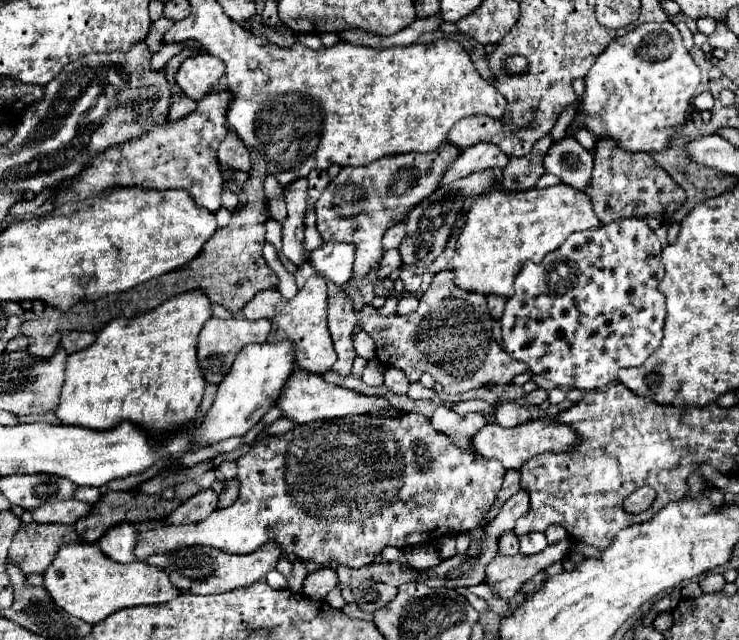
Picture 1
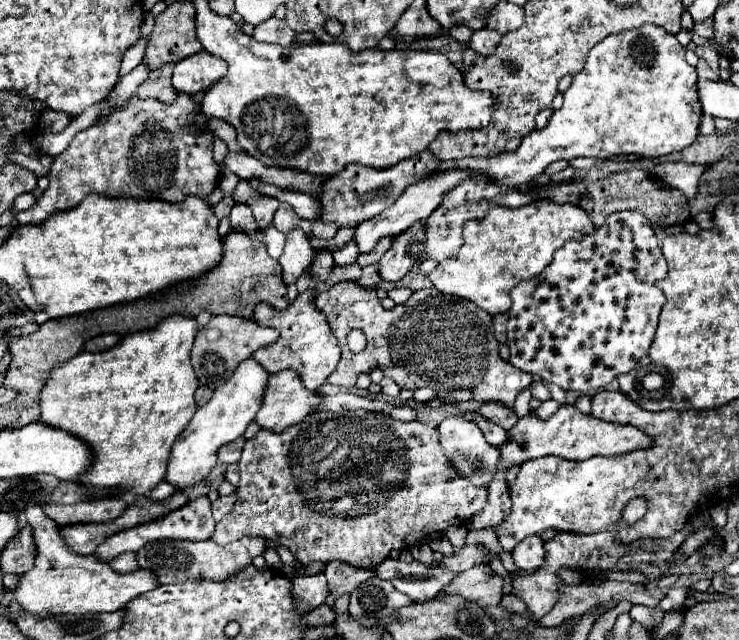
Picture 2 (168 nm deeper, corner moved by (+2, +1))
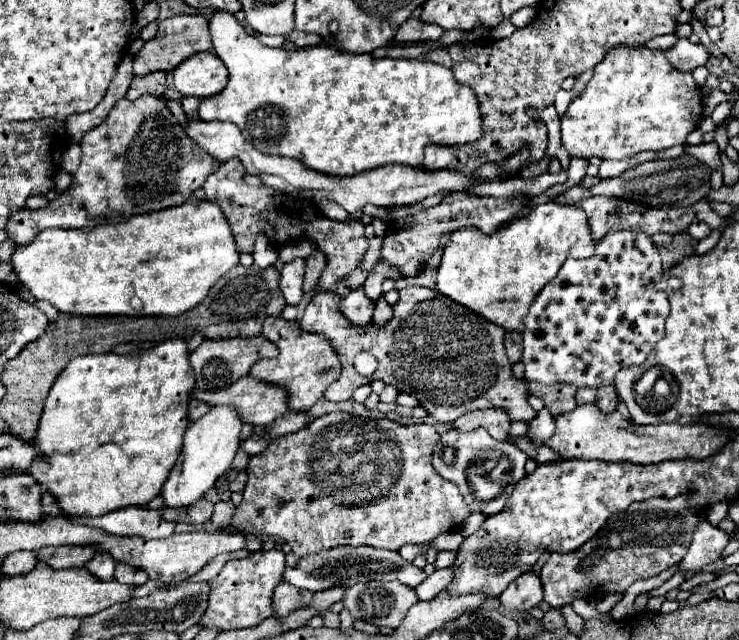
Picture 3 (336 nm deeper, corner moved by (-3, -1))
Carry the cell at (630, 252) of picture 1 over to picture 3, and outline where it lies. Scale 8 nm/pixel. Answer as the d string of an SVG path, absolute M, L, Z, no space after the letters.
M616 231L616 233L608 233L598 245L596 245L596 253L588 259L566 259L566 263L562 265L560 273L556 275L556 279L552 279L536 297L536 301L530 305L528 315L524 317L524 355L522 355L522 363L526 365L526 381L538 381L538 383L574 383L576 387L598 387L604 381L612 381L614 375L628 365L640 365L644 363L644 359L648 357L648 353L652 351L652 347L660 341L660 337L664 337L664 321L670 313L670 303L668 297L660 291L656 291L656 283L660 281L664 269L662 269L662 259L660 253L656 249L656 245L652 243L652 239L646 233L640 231Z

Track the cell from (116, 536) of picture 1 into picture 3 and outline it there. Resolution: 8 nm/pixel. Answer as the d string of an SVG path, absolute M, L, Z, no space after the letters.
M118 563L116 565L116 581L126 583L126 585L144 585L148 581L148 575L144 575L144 571L140 571L138 567Z

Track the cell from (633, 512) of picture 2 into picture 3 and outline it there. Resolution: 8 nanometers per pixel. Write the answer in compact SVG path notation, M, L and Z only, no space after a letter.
M690 493L678 495L676 499L652 497L636 501L624 513L612 515L584 547L568 555L552 553L540 573L544 601L552 607L564 607L580 597L598 599L608 593L624 593L634 581L656 577L664 569L678 565L690 547L698 523L706 519L688 503L688 495Z

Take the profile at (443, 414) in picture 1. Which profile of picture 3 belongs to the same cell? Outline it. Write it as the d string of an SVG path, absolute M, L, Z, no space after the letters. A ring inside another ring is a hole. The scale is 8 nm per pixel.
M476 429L470 433L460 433L460 431L446 431L440 437L440 443L434 447L434 455L432 455L432 465L438 471L438 475L442 475L446 481L452 481L458 485L464 503L468 503L470 511L478 511L484 515L496 515L504 509L514 485L524 479L528 457L524 451L520 451L514 443L508 441L496 441L488 435L488 431L484 429ZM478 477L488 477L492 483L498 483L502 487L502 493L498 497L476 497L474 491L474 481Z

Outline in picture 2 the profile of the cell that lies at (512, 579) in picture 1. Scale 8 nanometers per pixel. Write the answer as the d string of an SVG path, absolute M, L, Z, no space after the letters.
M475 565L473 569L459 573L459 577L451 585L443 587L443 591L459 593L469 601L479 603L481 607L489 607L499 603L503 587L505 587L505 577L501 577L499 573L487 573L483 565Z

